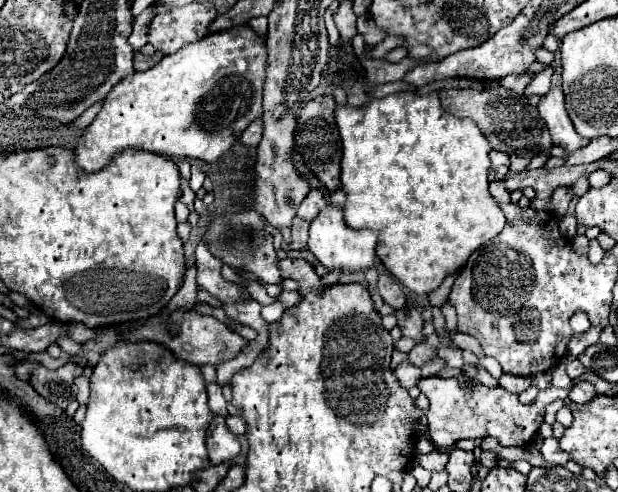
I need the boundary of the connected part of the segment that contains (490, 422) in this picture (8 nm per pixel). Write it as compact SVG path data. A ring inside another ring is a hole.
M422 378L418 382L418 388L422 394L428 396L430 406L426 412L428 418L428 432L438 448L454 446L456 442L470 438L470 440L482 440L486 436L492 436L500 442L500 446L524 446L528 444L540 424L544 422L544 406L554 400L564 400L568 397L573 383L567 388L552 387L547 392L540 392L532 404L522 404L518 400L518 394L512 394L500 386L488 388L484 384L472 382L468 386L462 386L456 378Z

